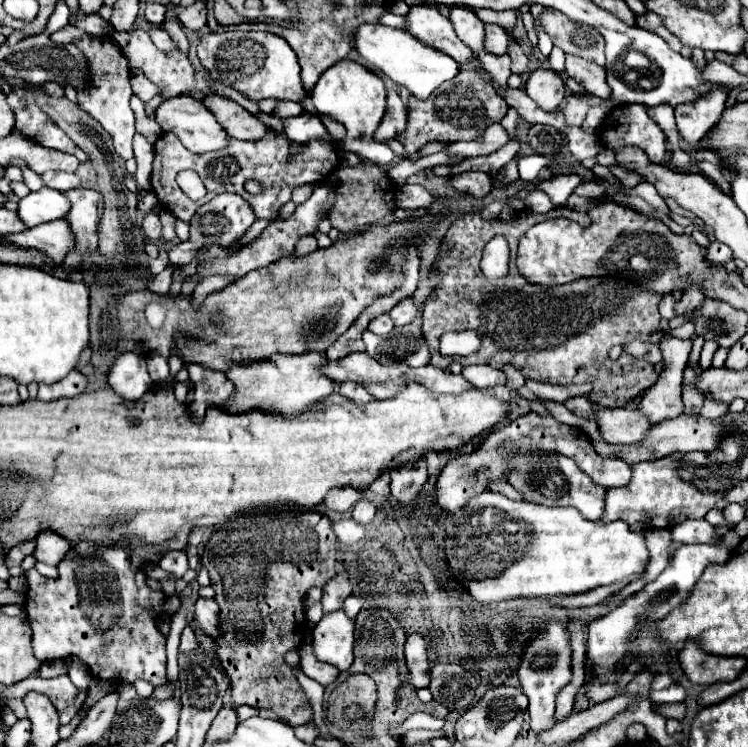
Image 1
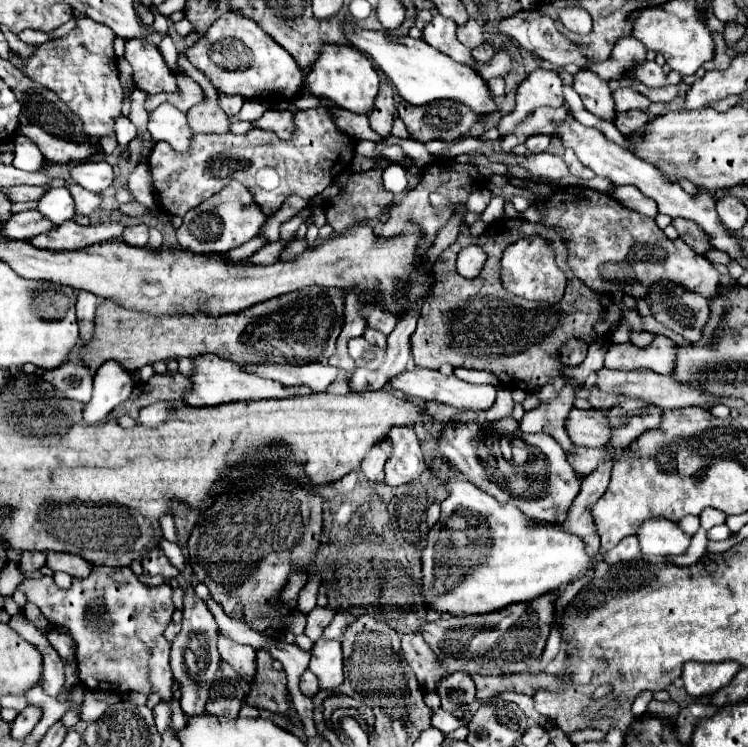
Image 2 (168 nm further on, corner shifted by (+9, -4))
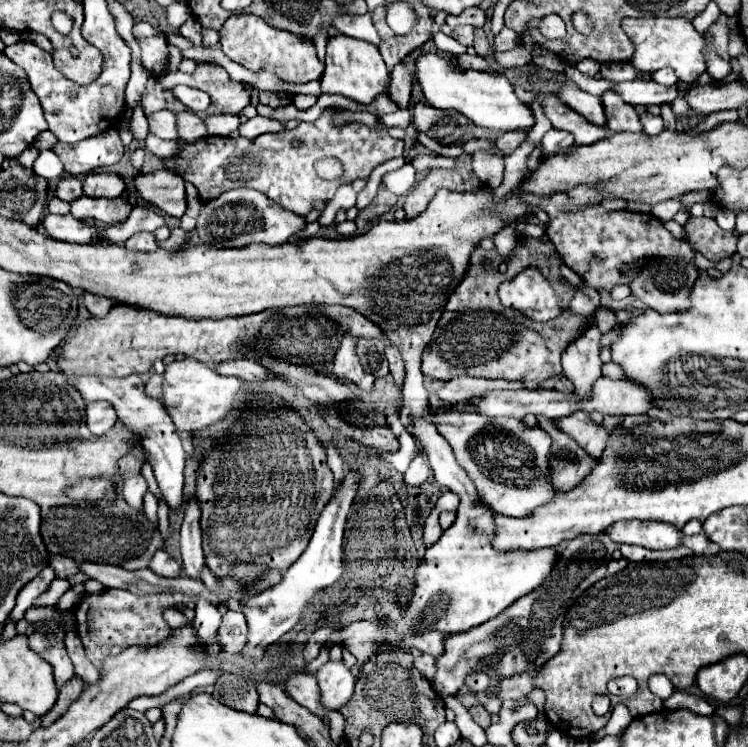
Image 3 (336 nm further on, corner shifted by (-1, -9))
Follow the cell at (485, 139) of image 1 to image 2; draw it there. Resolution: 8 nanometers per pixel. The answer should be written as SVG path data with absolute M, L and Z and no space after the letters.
M534 69L520 85L516 93L516 107L514 111L500 117L498 129L500 137L510 133L520 121L524 121L534 109L548 105L548 107L562 107L562 81L554 71Z

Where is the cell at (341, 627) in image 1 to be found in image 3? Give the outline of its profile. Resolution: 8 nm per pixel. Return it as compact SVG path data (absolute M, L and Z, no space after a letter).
M326 662L316 672L318 688L320 688L320 704L324 710L340 710L354 692L352 672L344 666L344 662Z

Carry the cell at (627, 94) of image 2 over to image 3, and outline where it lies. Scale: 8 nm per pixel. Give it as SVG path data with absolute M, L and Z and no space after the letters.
M628 80L620 82L612 88L622 96L624 102L632 106L648 106L648 104L662 104L662 102L672 102L682 94L678 86L662 86L654 80Z

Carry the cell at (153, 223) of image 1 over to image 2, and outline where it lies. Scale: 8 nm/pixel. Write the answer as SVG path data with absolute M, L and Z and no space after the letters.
M146 225L128 227L128 229L124 229L122 239L124 239L128 245L134 245L134 247L144 247L144 245L148 243L148 227L146 227Z

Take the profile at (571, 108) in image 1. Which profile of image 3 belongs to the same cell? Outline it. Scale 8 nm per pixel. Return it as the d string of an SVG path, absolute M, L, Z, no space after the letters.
M506 132L506 134L500 134L500 136L494 140L494 146L496 146L502 154L510 154L510 152L514 152L524 140L526 140L526 134L524 134L524 132Z

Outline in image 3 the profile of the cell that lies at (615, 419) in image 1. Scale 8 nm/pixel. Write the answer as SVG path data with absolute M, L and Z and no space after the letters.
M576 412L576 414L564 416L564 418L552 420L552 424L560 432L568 434L570 438L574 438L576 444L580 448L584 448L584 452L590 454L592 458L600 458L602 456L610 432L606 428L598 426L598 424L592 424L592 420L588 420L588 414Z

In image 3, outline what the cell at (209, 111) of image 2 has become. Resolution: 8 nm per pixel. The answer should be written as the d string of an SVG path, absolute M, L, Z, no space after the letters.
M190 110L176 114L176 132L178 132L178 138L184 142L196 142L208 134L202 118L192 114Z

